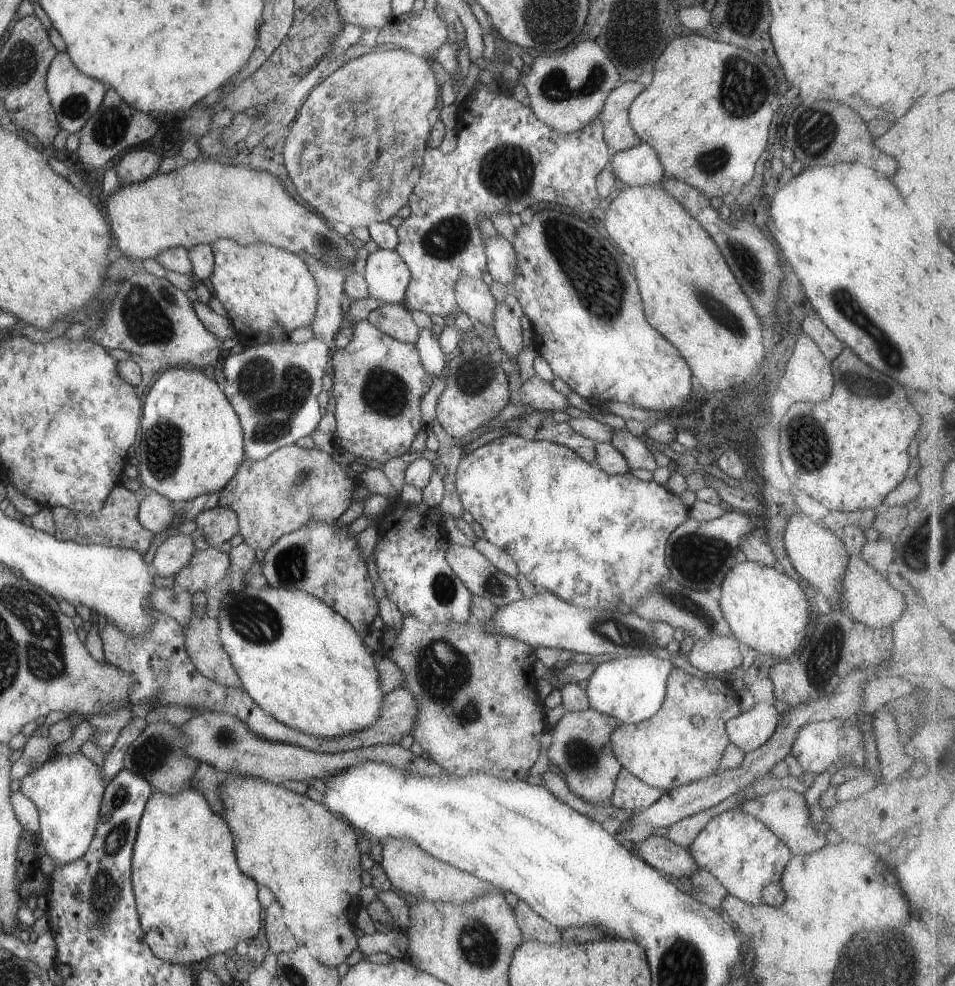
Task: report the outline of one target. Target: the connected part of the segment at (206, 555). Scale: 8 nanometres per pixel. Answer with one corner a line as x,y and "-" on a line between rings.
218,548
196,549
189,563
175,574
175,584
183,586
192,595
196,592
206,592
227,575
230,563
229,553

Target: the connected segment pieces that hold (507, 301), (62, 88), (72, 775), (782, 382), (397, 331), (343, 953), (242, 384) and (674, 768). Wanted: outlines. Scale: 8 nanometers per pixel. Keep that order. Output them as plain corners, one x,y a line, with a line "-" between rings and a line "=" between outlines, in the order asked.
511,292
495,310
493,331
499,340
498,346
512,361
517,360
525,346
522,343
523,329
520,323
523,313
522,305
=
67,51
56,53
47,72
47,93
57,114
61,128
69,133
79,132
104,100
106,88
98,79
89,77
76,68
=
82,751
69,755
54,752
44,764
21,779
20,784
20,792
30,797
39,812
37,842
42,844
55,866
61,867
82,857
94,838
107,786
96,764
=
804,334
797,340
793,354
787,362
783,375
776,375
774,389
769,395
772,414
780,420
788,411
788,408
798,401
822,402
833,391
833,372
829,361
818,348
818,345
=
384,303
370,311
366,319
372,326
392,338
413,345
418,340
419,328
414,323
412,315
398,303
=
238,777
238,782
224,778
219,792
224,803
224,817
232,828
240,870
253,878
259,886
268,887
275,894
275,900
284,908
284,922
300,940
300,944
306,946
318,962
337,967
359,948
354,933
356,916
350,916
360,908
360,900
354,896
358,896
363,886
360,879
363,870
360,865
359,839
354,833
354,827
344,818
331,813
323,802
319,803
306,795
294,793
283,785
275,785
256,777
=
314,336
305,343
290,343
288,340
260,343
260,346
247,347
245,352
231,355
224,360
224,394
240,417
245,440
245,461
262,460
275,450
291,445
315,431
321,419
316,396
322,392
322,376
332,351
333,347
=
673,667
667,678
666,700
662,703
660,710
652,718
639,722
638,724
621,723
618,727
616,727
611,734
613,751
621,766
624,767
626,770
629,770
634,776
636,776
636,778
644,781
651,787
658,787
661,788
664,792
668,792
674,790
675,788
687,785
688,783
704,779
717,770
717,766
719,765
720,760
722,760
727,746
731,743
728,731
725,727
725,722
729,718
735,717
741,711
742,710
740,708
734,705
734,701
730,699
725,688
721,685
721,682
718,679
715,678
712,680
706,680
698,678
691,674
686,674
686,672
678,667

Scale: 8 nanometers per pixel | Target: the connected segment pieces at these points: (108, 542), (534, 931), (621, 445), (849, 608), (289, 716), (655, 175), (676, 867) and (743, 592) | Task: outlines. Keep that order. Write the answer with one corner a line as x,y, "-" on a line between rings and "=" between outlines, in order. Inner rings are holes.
116,486
104,506
96,512
86,514
77,513
64,507
51,508
55,522
55,537
64,541
74,541
85,544
101,544
105,547
134,549
146,554
155,534
146,530
139,521
138,513
141,502
136,499
136,494
=
522,899
518,901
513,911
526,941
555,943
562,940
562,930
536,914
532,907
=
613,429
611,443
626,459
629,470
648,470
654,472
658,466
652,452
646,447
643,440
632,435
628,430
=
860,554
850,555
846,572
841,582
841,608
855,621
870,629
890,627
906,608
904,595
894,589
883,574
871,567
=
267,585
264,588
257,589
253,586
244,586
239,591
226,593
221,599
219,617
217,618
220,630
219,637
224,650
231,658
235,666
236,674
240,677
244,690
252,697
258,706
262,707
264,712
273,716
278,722
284,723
293,729
301,730
306,734
311,734
320,738
343,737
348,733
356,733
372,726
376,719
381,715
384,697
386,696
381,682
379,680
376,668
376,654
372,653
363,641
363,636
356,632
356,629
334,609
331,609
324,601
318,597
312,596
304,591
277,589
=
644,141
612,155
610,170
621,186
659,185
666,177
658,153
=
650,835
643,842
636,844
633,852
668,877
689,878
693,872
700,869
689,852
664,835
=
747,560
742,564
734,565
726,573
721,587
719,605
734,638
748,644
749,648
759,656
772,654
777,660
791,659
799,652
800,646
806,640
811,605
802,586
795,578
776,571
773,566

